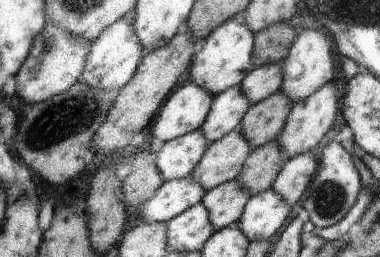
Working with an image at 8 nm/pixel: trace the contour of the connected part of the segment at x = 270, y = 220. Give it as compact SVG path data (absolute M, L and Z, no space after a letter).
M274 190L251 196L238 227L249 240L270 239L288 219L290 206Z

